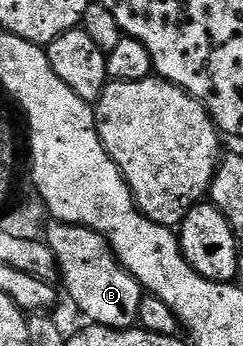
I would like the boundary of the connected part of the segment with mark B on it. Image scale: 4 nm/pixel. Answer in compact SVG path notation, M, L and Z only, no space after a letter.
M51 222L45 235L47 249L55 255L57 276L67 287L67 296L100 328L126 330L138 319L139 303L145 295L142 288L115 258L106 240L93 230L76 224Z

